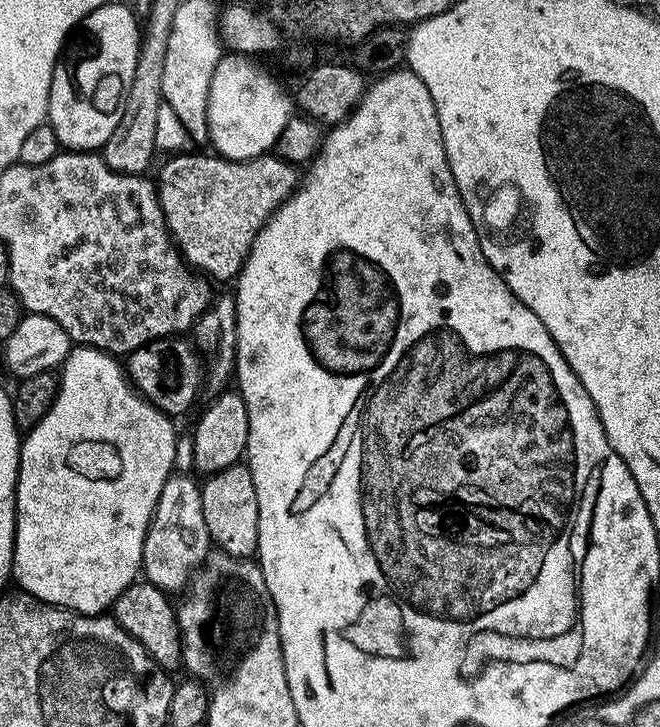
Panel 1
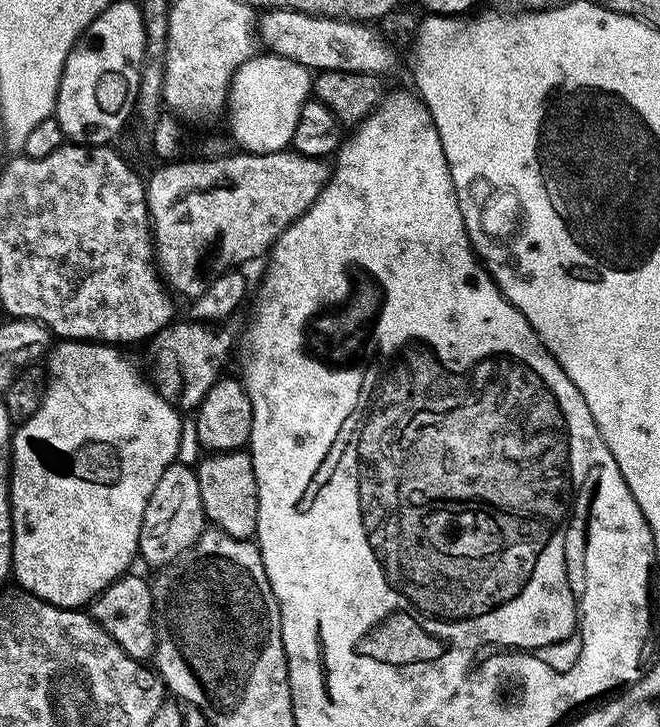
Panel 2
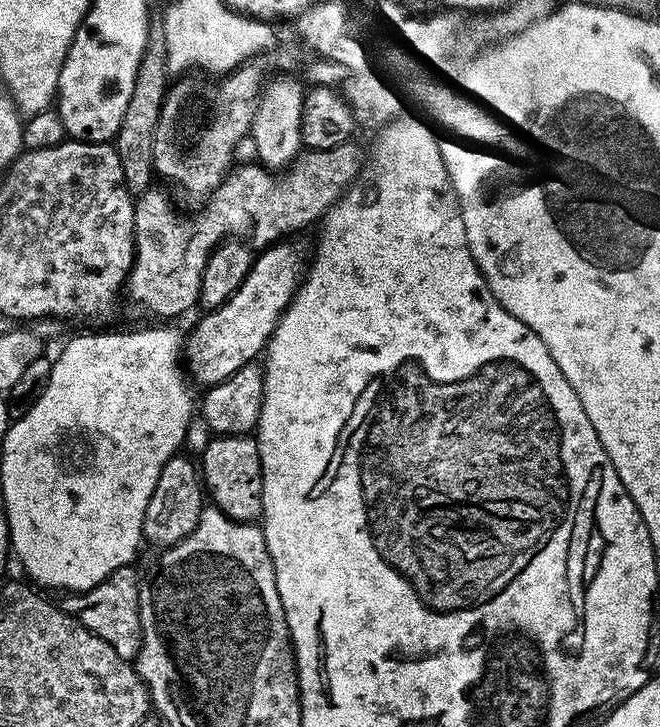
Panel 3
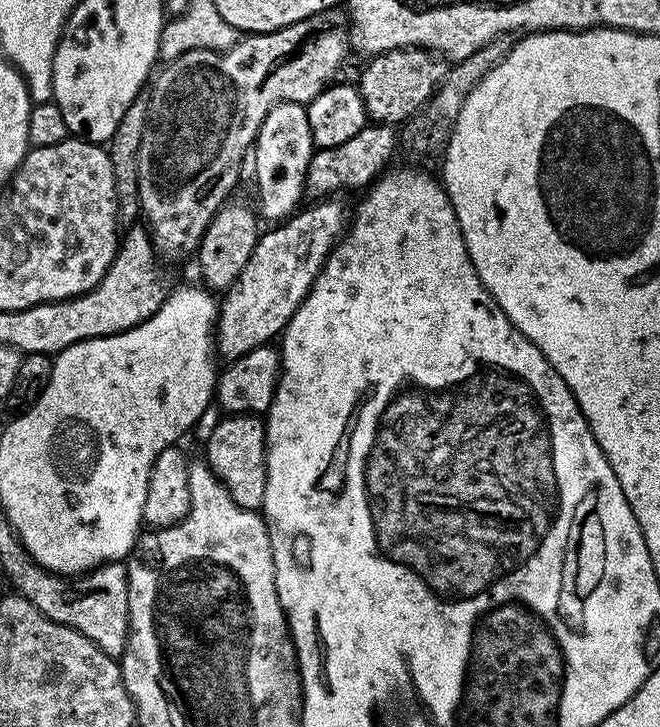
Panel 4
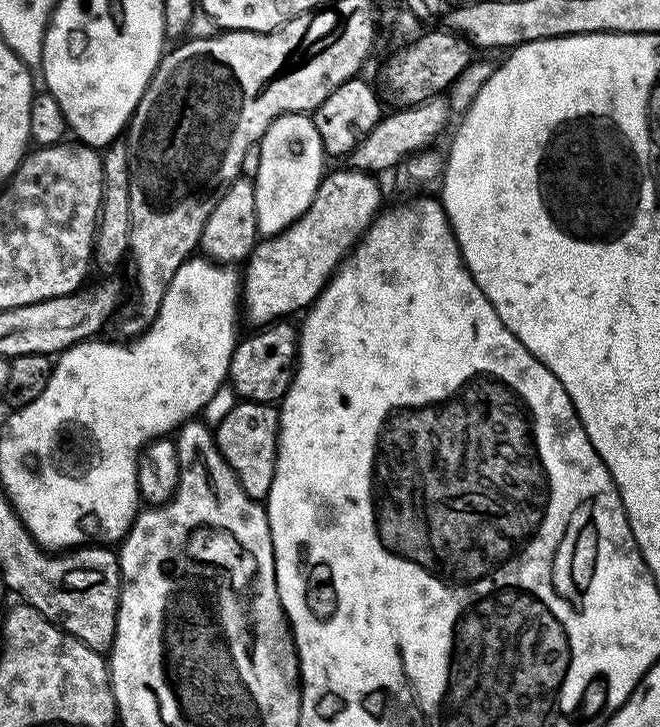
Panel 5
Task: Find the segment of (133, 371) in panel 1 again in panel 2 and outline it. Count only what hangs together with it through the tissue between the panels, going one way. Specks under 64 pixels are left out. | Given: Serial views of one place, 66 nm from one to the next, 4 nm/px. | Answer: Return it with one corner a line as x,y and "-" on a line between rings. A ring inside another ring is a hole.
173,322
163,332
156,333
154,345
157,352
152,360
150,376
156,391
164,399
173,401
177,409
195,410
200,407
202,398
206,398
206,394
216,385
218,377
223,373
220,371
227,366
228,355
232,352
232,336
224,326
213,331
203,322
187,323

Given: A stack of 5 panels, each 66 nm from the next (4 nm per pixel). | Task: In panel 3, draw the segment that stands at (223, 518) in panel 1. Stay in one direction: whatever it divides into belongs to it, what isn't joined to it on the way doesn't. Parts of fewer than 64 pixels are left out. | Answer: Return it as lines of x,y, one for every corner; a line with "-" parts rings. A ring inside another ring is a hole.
251,435
216,436
210,439
204,452
198,456
198,472
207,495
212,495
211,503
225,512
231,520
256,522
261,519
264,507
260,497
260,455

